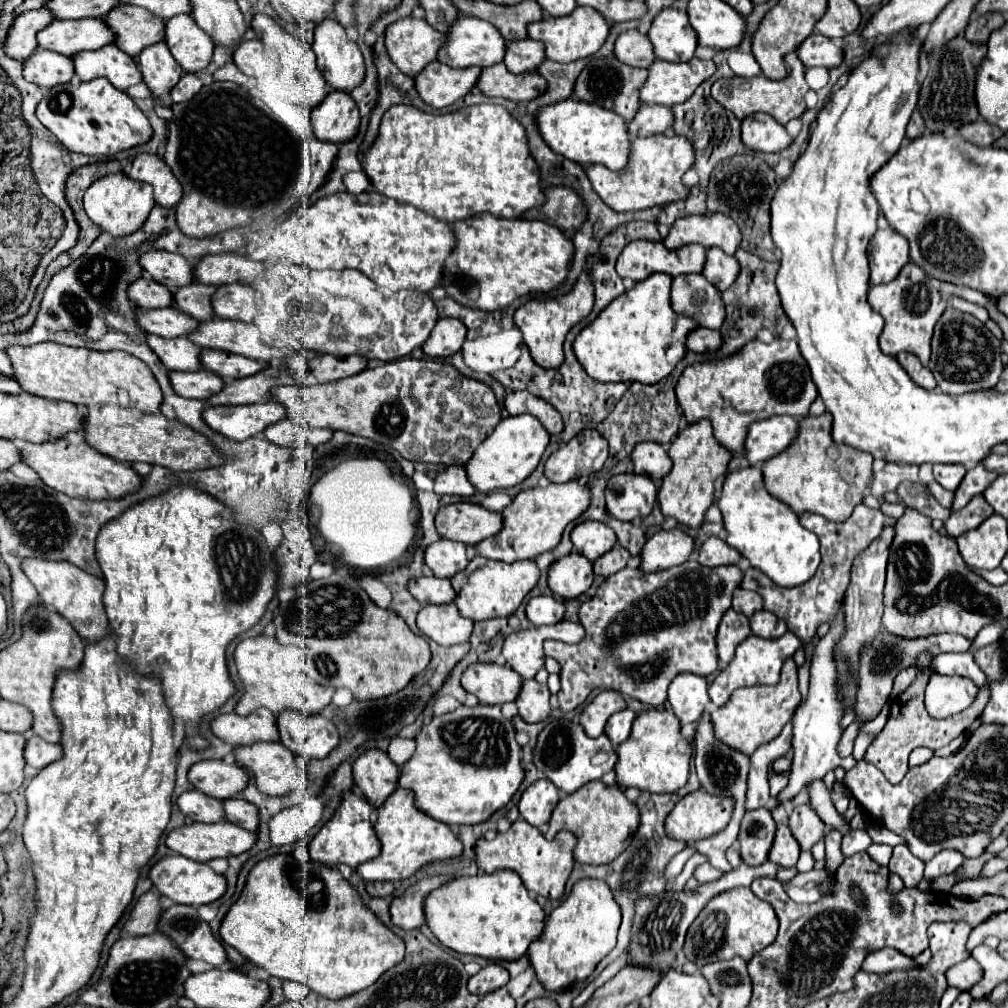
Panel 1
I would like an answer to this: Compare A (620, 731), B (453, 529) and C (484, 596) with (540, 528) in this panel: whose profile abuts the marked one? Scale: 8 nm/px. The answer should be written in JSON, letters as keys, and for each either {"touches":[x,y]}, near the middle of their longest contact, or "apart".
{"A":"apart","B":{"touches":[494,534]},"C":{"touches":[503,560]}}

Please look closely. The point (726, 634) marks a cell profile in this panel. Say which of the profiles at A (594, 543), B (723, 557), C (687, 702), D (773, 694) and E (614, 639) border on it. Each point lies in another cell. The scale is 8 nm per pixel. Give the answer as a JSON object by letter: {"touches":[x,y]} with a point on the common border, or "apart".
{"A":"apart","B":"apart","C":"apart","D":"apart","E":{"touches":[716,636]}}

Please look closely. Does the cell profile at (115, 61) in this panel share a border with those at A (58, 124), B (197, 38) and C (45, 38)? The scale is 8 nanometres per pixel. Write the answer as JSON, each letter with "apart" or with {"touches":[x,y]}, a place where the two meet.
{"A":{"touches":[105,78]},"B":"apart","C":{"touches":[93,49]}}

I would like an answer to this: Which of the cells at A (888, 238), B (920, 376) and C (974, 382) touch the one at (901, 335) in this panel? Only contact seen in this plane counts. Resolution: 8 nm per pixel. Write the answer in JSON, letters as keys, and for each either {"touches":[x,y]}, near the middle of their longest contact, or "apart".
{"A":{"touches":[892,280]},"B":{"touches":[912,354]},"C":{"touches":[932,336]}}

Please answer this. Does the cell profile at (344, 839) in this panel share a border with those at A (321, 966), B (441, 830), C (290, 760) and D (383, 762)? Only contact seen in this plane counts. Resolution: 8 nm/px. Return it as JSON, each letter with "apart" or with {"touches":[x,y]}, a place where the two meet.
{"A":{"touches":[323,864]},"B":{"touches":[380,846]},"C":"apart","D":{"touches":[369,802]}}

